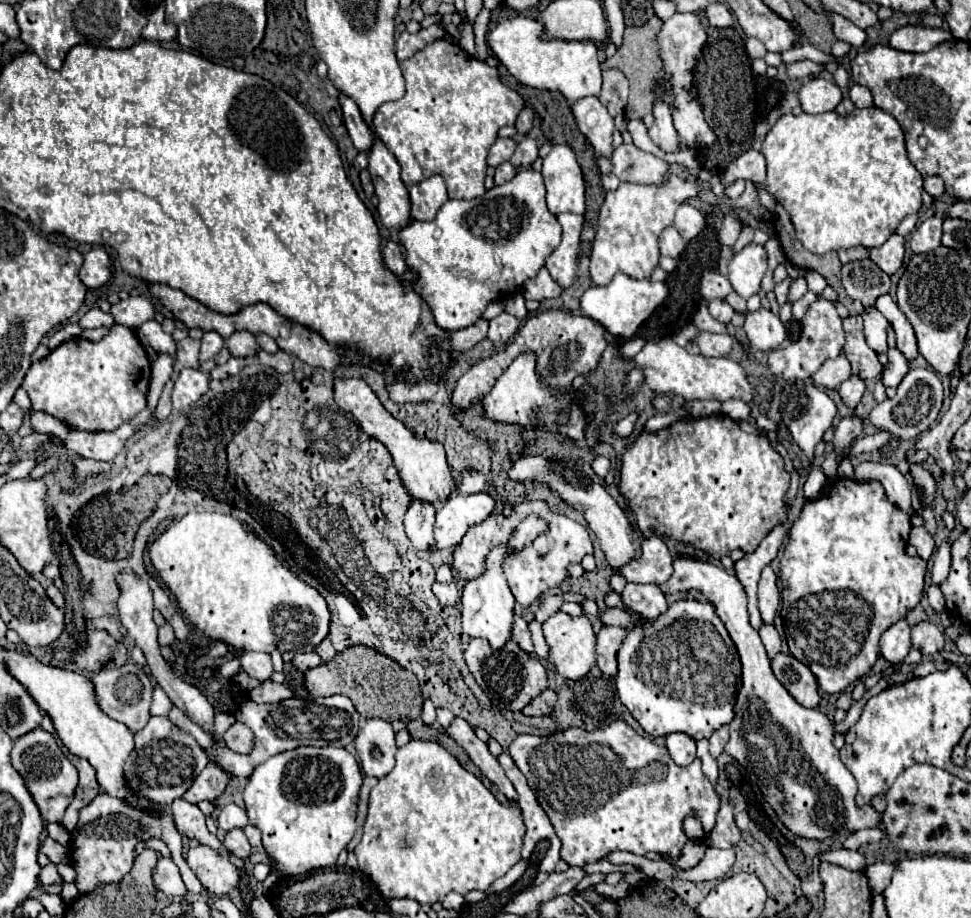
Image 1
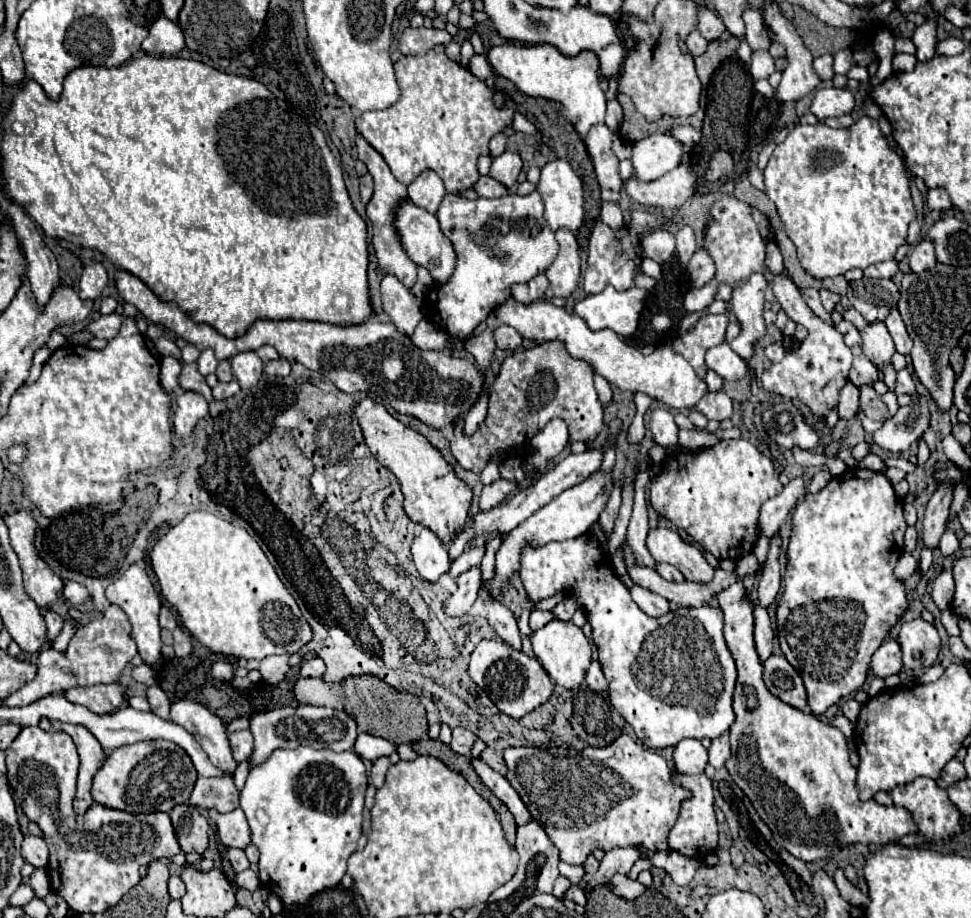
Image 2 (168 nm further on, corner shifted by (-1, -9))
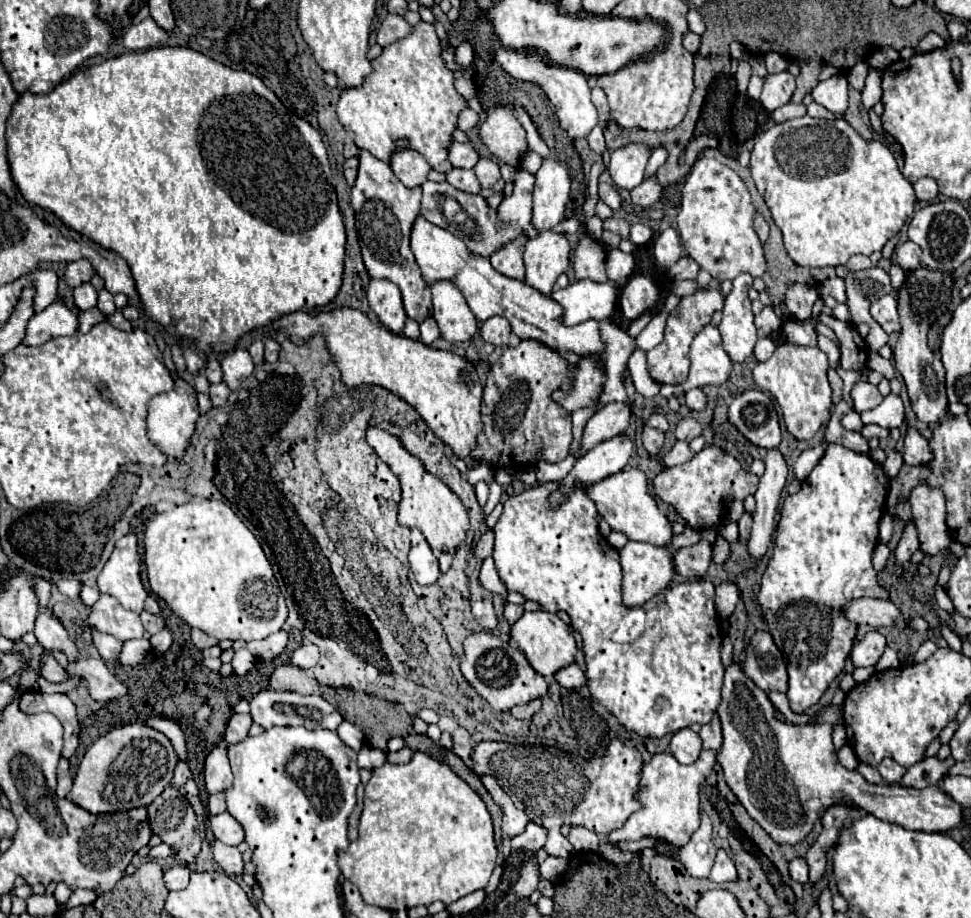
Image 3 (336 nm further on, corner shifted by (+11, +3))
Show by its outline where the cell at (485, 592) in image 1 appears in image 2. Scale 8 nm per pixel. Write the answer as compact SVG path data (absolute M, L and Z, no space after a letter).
M598 469L586 481L562 491L548 505L544 505L540 511L536 511L532 517L528 517L522 525L518 525L496 551L496 577L486 585L492 593L492 597L498 599L498 595L504 591L504 585L508 583L508 577L514 571L518 571L518 549L522 549L522 545L526 545L526 541L534 541L534 545L544 545L550 541L564 541L564 539L580 537L598 521L598 515L604 511L612 489L614 489L612 471Z

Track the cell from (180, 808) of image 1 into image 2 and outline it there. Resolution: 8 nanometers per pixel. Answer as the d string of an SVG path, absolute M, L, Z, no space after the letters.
M176 805L170 813L176 839L184 853L204 853L208 849L208 821L194 805Z

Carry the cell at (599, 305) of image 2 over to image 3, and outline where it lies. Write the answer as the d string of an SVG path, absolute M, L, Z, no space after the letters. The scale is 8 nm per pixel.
M582 279L550 297L564 307L564 323L578 325L586 319L608 319L616 309L618 289L610 283Z

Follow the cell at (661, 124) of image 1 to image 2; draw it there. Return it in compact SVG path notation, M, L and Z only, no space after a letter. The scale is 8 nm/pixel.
M652 135L634 143L632 149L632 175L642 181L654 181L680 165L682 145L672 135Z

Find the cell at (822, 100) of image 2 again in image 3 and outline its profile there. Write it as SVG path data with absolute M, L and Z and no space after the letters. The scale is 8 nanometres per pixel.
M836 75L826 81L820 81L812 89L812 97L816 103L824 105L828 111L844 113L848 109L848 81L846 81L846 77Z

